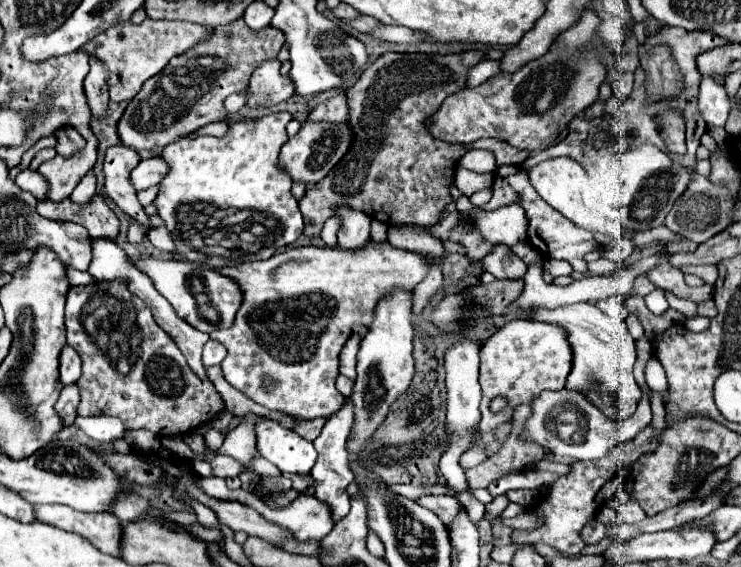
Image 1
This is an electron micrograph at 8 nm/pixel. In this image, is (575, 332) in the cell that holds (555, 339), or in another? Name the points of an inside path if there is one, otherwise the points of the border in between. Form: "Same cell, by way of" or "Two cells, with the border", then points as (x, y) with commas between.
Two cells, with the border (528, 320), (555, 324), (563, 329), (563, 331), (566, 331), (567, 343), (570, 345), (573, 358), (572, 369), (567, 377), (565, 387)

